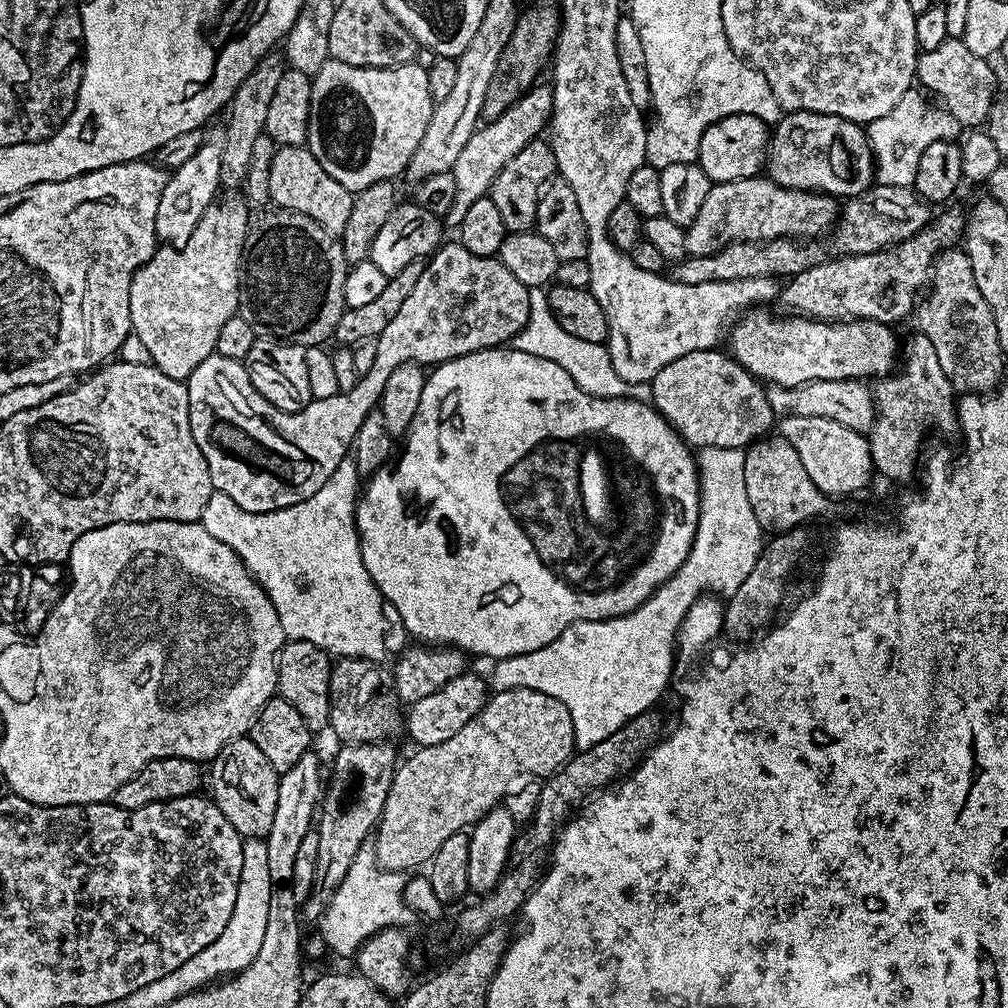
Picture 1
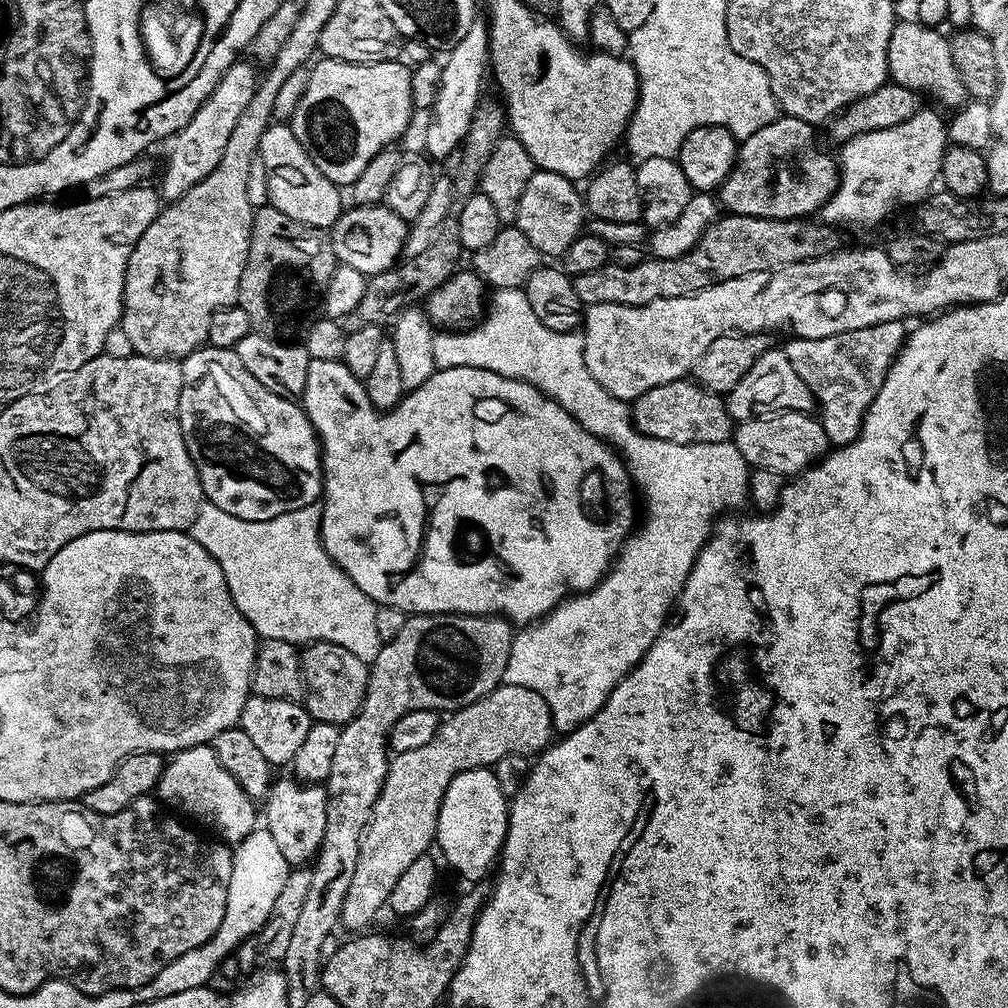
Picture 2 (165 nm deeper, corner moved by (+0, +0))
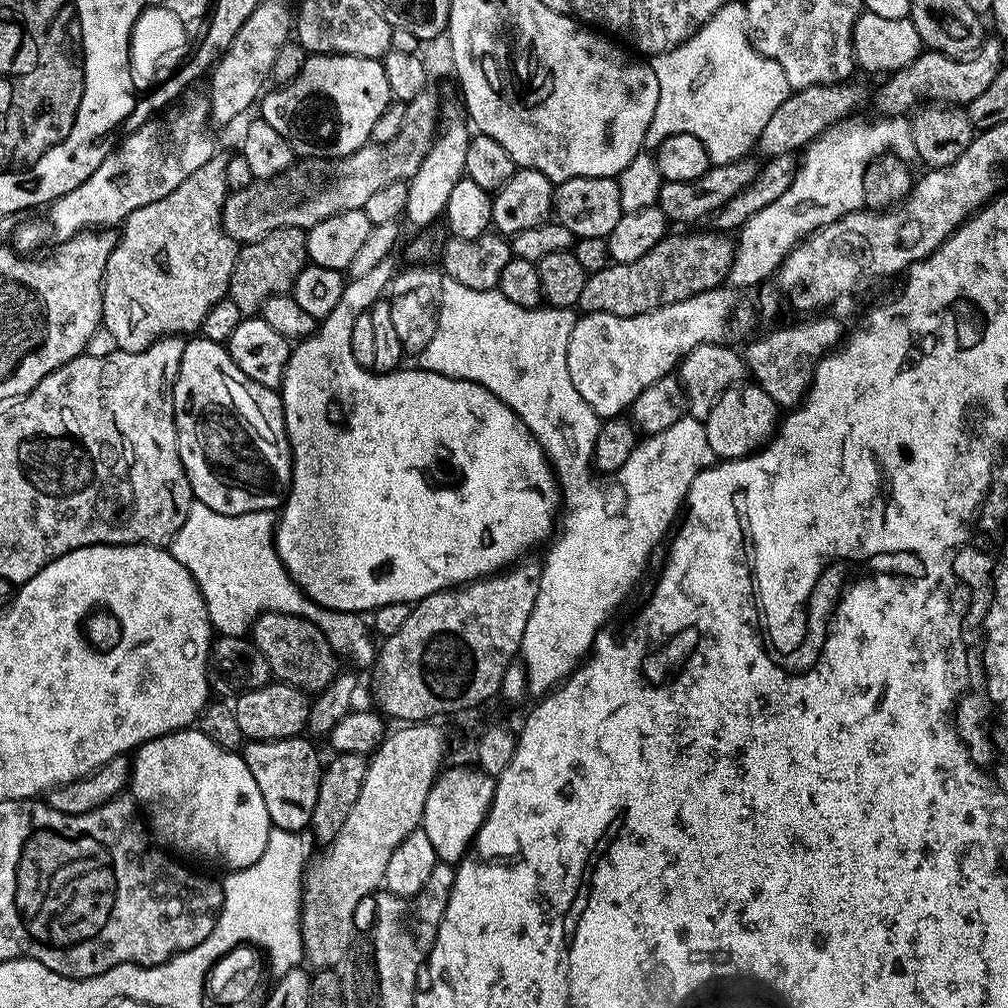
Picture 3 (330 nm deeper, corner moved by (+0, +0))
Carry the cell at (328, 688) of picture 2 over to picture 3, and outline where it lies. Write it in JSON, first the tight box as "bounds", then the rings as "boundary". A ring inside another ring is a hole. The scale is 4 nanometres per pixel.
{"bounds":[250,612,338,694],"boundary":[[[263,612],[252,624],[250,640],[266,658],[273,677],[281,684],[292,684],[306,693],[315,694],[323,688],[328,688],[338,674],[338,654],[330,646],[326,634],[322,634],[318,626],[301,616]]]}

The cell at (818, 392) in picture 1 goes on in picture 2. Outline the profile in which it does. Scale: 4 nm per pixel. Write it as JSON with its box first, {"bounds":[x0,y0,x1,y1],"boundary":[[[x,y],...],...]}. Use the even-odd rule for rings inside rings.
{"bounds":[726,346,817,418],"boundary":[[[776,346],[763,352],[758,362],[754,362],[754,366],[750,366],[746,374],[742,374],[739,382],[726,393],[726,403],[728,413],[734,418],[755,418],[778,412],[811,413],[817,407],[810,386],[802,382],[798,374],[794,374],[794,366],[790,366],[790,358],[786,358],[786,354]]]}

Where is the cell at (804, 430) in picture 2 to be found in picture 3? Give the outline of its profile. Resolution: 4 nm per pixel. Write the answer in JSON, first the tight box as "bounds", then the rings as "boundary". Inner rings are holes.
{"bounds":[704,382,778,461],"boundary":[[[741,382],[734,388],[726,389],[704,419],[710,450],[714,450],[721,461],[737,460],[759,452],[771,441],[778,427],[776,412],[778,413],[778,405],[774,398],[770,398],[770,394],[766,394],[766,390],[762,390],[755,382]]]}

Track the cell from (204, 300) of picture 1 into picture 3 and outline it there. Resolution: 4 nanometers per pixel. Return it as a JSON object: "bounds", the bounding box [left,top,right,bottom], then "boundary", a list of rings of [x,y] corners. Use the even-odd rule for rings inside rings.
{"bounds":[102,154,238,353],"boundary":[[[214,154],[206,166],[194,170],[178,190],[170,190],[166,198],[158,198],[158,202],[150,202],[150,206],[142,206],[142,210],[134,210],[124,219],[122,227],[119,229],[116,245],[106,262],[104,271],[104,289],[102,290],[102,326],[110,330],[110,335],[114,337],[117,349],[126,353],[140,353],[146,350],[155,340],[161,340],[164,336],[184,336],[185,334],[195,333],[202,326],[202,318],[206,318],[210,306],[225,299],[228,295],[228,283],[230,274],[234,270],[234,262],[238,251],[237,241],[232,240],[224,232],[224,227],[220,224],[220,211],[224,208],[224,200],[229,194],[229,186],[226,180],[226,166],[228,165],[228,156]]]}

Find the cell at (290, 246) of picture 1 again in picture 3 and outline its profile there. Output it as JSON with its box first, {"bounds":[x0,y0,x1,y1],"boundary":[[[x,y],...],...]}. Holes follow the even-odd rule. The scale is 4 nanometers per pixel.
{"bounds":[227,229,309,317],"boundary":[[[305,229],[270,230],[270,234],[251,240],[237,251],[234,270],[230,274],[228,283],[227,299],[232,300],[234,306],[238,306],[241,317],[255,317],[261,311],[263,304],[272,296],[291,293],[292,283],[307,263],[309,259]]]}

